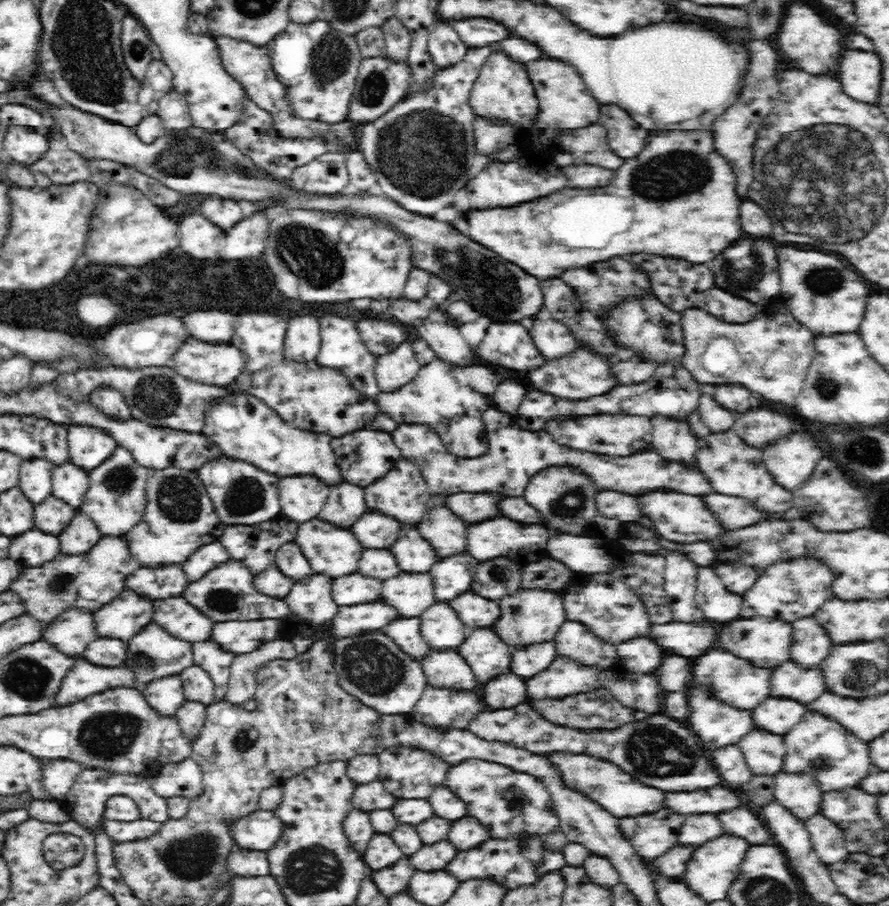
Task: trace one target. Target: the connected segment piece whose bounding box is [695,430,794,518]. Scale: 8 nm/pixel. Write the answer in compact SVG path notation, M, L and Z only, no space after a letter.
M734 430L722 434L709 434L698 438L698 452L695 454L698 468L707 476L716 493L728 496L746 496L760 510L767 514L781 517L784 510L793 506L792 491L774 482L774 477L768 472L762 452L754 446L746 444Z

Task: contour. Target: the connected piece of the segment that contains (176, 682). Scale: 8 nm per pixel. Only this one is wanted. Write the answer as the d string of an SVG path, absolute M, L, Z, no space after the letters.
M179 674L154 678L141 691L149 705L162 717L177 715L178 708L187 700Z

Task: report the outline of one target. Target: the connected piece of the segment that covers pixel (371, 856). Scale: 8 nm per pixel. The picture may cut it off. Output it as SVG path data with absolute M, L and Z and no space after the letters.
M375 832L365 851L366 863L374 871L389 868L405 855L389 834Z

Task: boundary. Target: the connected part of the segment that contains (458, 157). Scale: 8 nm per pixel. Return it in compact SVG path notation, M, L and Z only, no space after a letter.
M491 46L469 47L459 63L437 69L426 90L408 93L376 120L358 126L355 150L364 155L377 180L382 180L384 174L396 188L414 196L428 196L464 184L462 178L468 178L471 156L475 154L472 127L475 114L469 98L490 53Z

